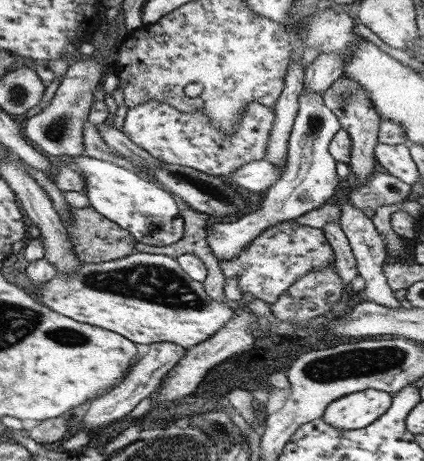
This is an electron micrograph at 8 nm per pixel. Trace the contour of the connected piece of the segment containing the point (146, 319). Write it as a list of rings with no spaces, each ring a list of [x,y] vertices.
[[[136,251],[114,261],[96,263],[83,262],[74,273],[57,273],[42,288],[32,286],[30,277],[17,272],[16,283],[29,287],[33,299],[60,315],[70,317],[90,325],[119,333],[134,343],[152,344],[160,341],[176,343],[183,348],[192,348],[218,333],[226,323],[234,319],[234,309],[224,302],[213,301],[203,289],[203,285],[194,281],[172,257],[164,254],[142,253]]]

